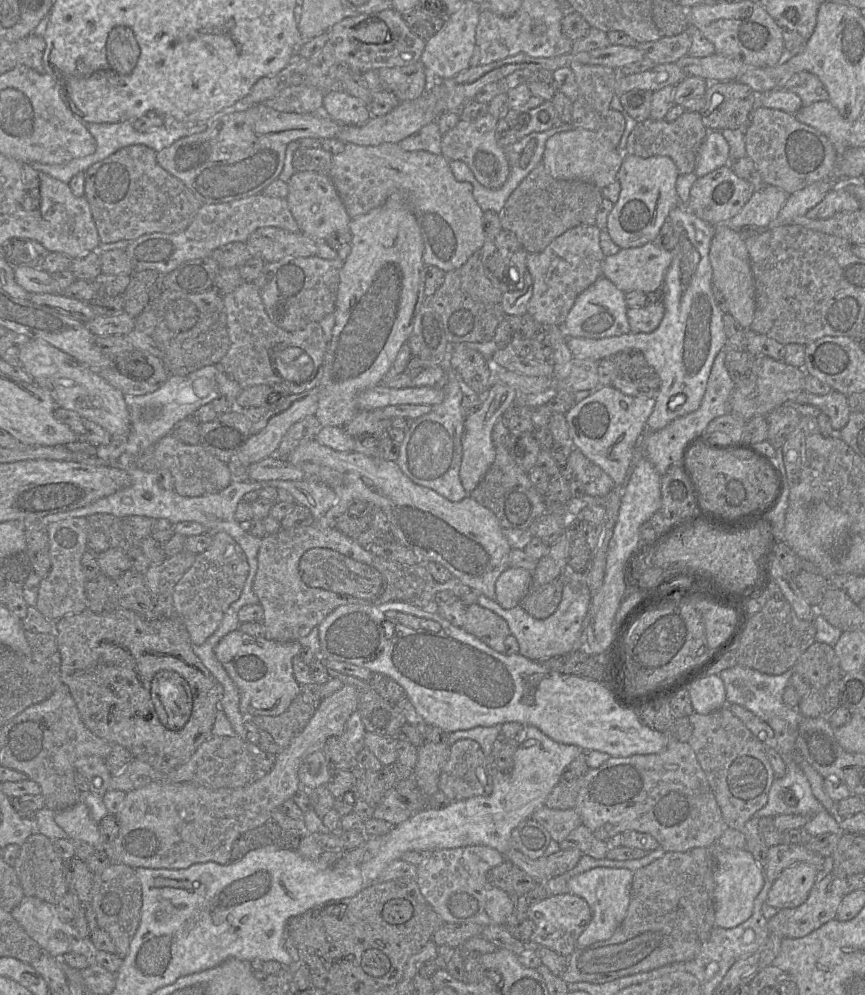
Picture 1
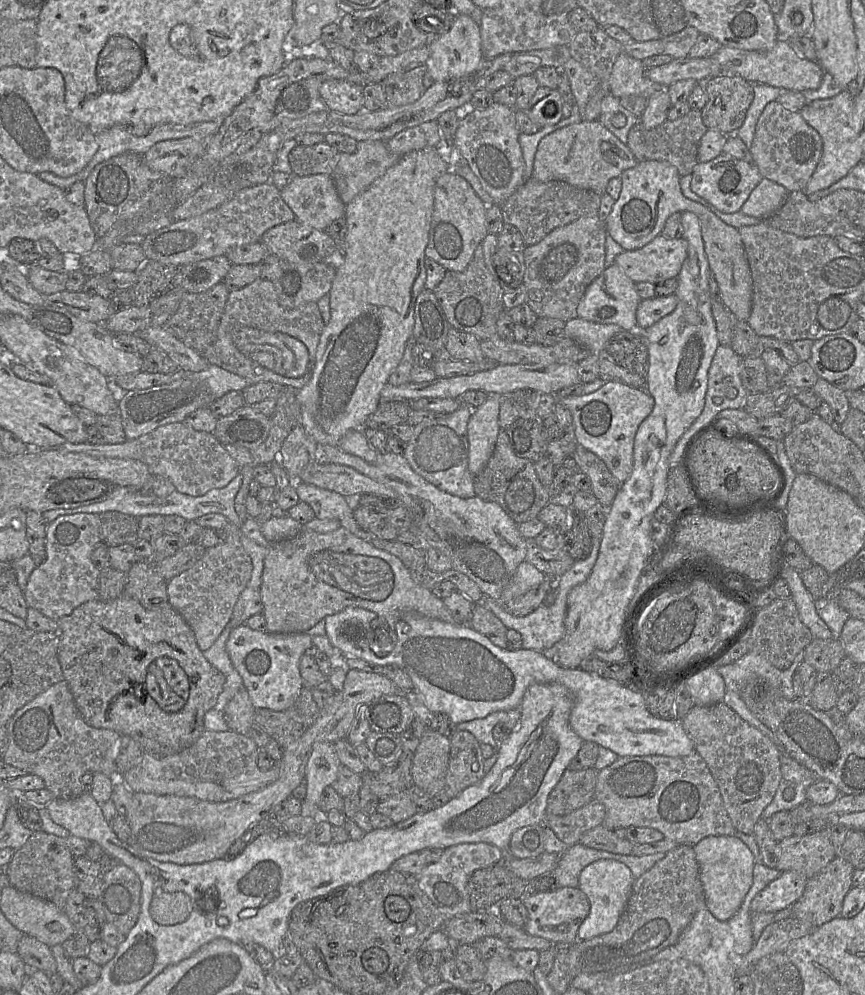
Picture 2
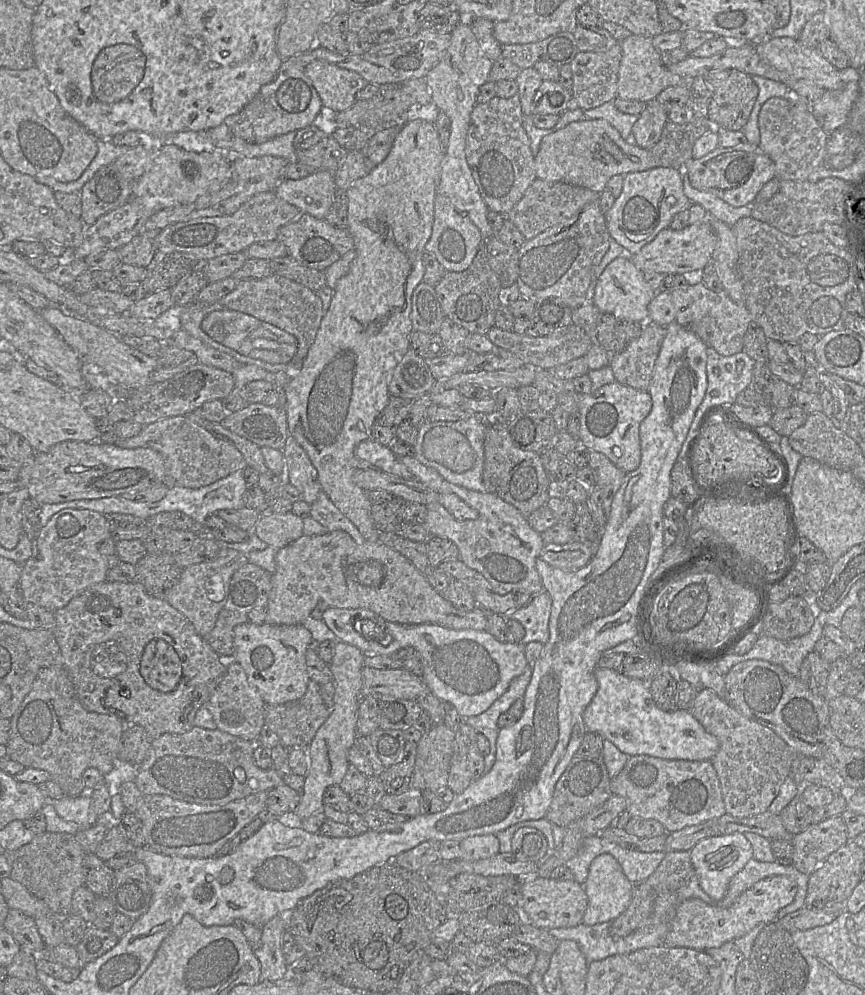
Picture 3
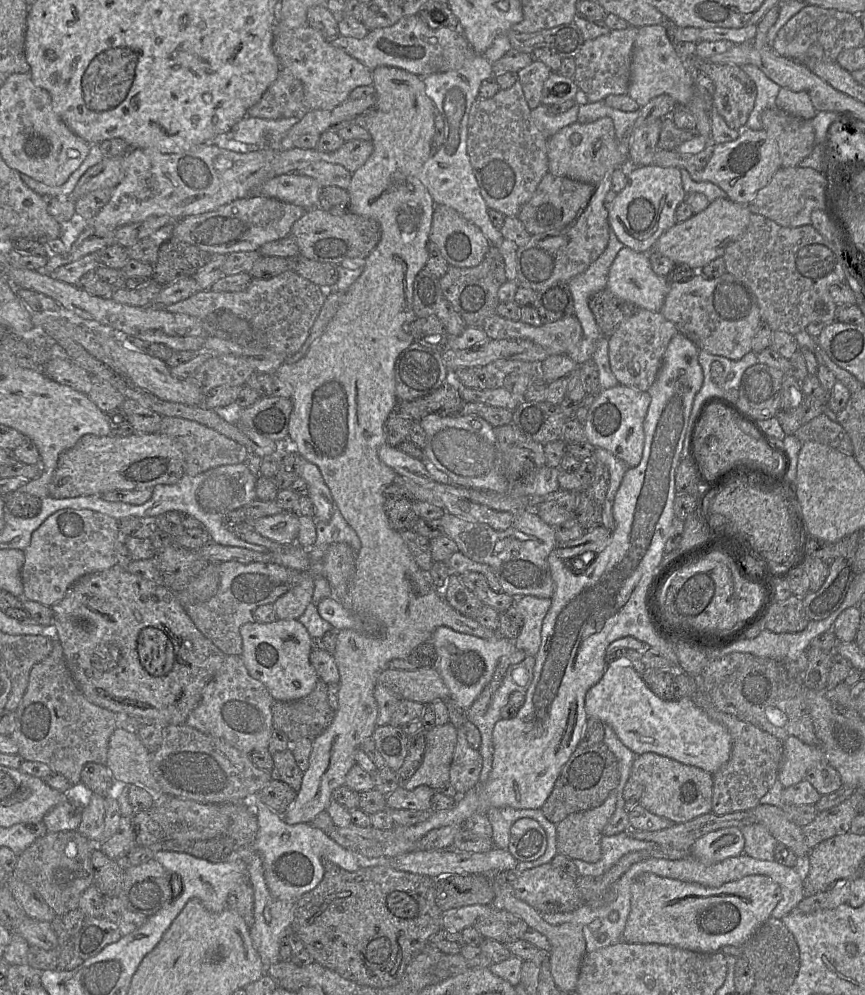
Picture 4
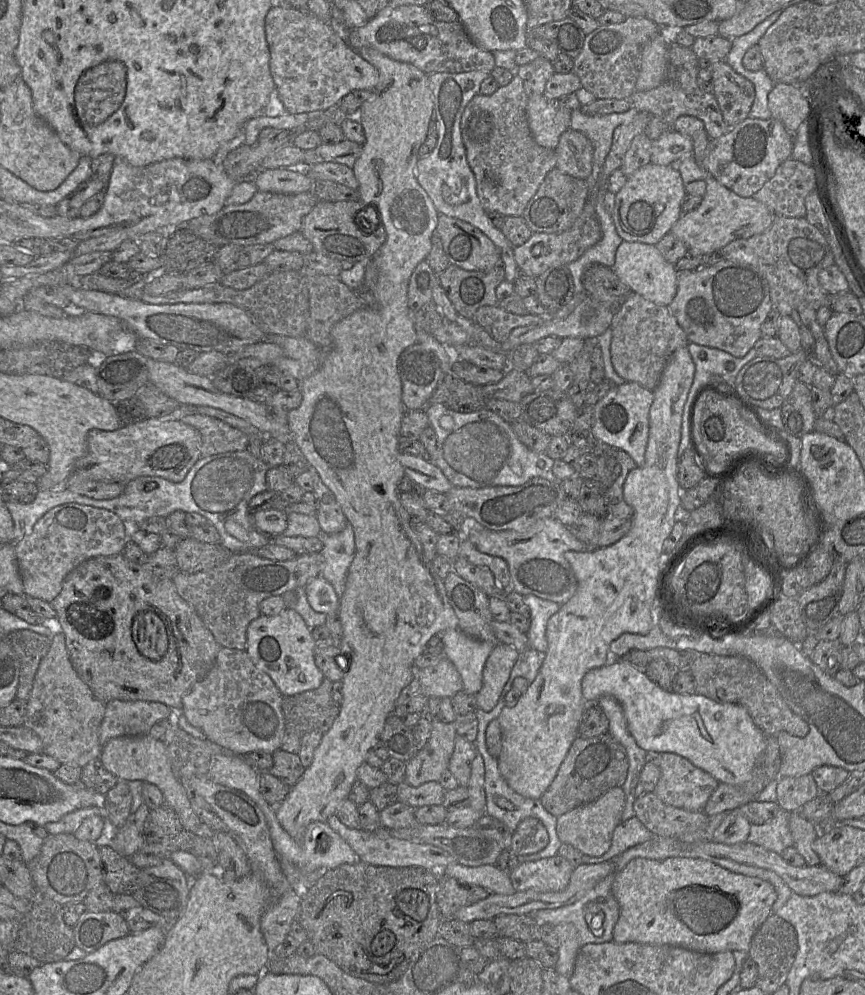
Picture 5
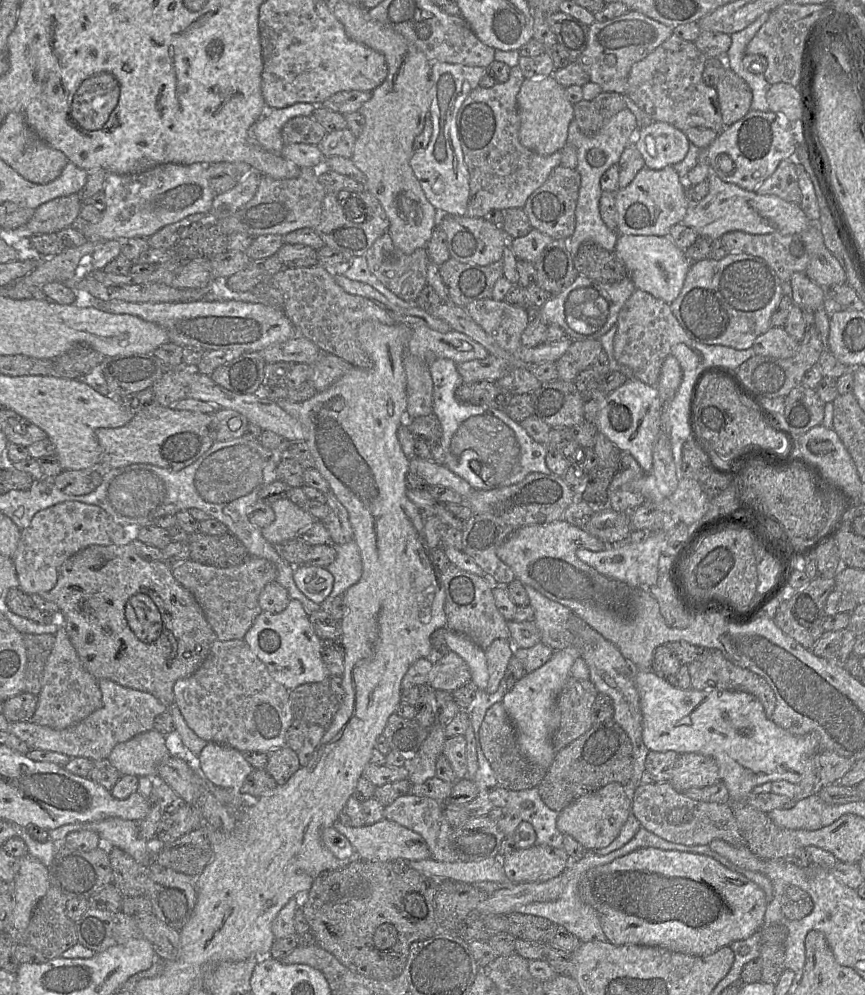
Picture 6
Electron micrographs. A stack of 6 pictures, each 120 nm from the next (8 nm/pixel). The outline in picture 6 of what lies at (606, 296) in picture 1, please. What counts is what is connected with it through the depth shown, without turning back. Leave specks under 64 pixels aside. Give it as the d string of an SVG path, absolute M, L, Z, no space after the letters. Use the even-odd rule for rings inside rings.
M619 235L614 251L616 257L627 270L627 275L633 281L636 289L645 291L655 298L671 304L680 294L691 262L685 256L685 250L677 247L667 236L655 235Z

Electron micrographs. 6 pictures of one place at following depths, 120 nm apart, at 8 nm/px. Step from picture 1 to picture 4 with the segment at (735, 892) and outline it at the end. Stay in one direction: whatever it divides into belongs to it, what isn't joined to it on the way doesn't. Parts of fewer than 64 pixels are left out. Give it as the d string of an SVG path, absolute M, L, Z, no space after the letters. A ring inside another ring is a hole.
M722 828L698 839L691 847L690 856L701 863L714 864L744 854L744 847L740 828Z

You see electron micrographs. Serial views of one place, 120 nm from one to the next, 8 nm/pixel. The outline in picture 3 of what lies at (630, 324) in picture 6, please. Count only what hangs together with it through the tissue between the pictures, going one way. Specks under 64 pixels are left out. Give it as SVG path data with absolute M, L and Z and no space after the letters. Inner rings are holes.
M646 321L639 337L632 340L622 352L611 355L609 366L615 380L637 390L648 391L665 335L666 326Z

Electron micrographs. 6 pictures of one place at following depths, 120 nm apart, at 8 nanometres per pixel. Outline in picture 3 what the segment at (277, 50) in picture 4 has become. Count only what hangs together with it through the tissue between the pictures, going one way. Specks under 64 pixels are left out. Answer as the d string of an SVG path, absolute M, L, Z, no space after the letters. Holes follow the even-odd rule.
M315 60L305 68L322 105L323 113L338 113L352 107L356 94L368 82L357 72L338 67L323 60Z

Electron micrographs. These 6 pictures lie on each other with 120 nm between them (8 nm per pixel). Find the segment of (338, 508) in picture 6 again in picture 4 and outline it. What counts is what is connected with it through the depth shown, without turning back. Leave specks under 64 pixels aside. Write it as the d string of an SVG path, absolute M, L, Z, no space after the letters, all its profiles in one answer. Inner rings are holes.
M300 454L299 477L307 483L307 495L315 507L315 520L323 522L329 521L336 508L331 491L324 482L318 467L304 459Z

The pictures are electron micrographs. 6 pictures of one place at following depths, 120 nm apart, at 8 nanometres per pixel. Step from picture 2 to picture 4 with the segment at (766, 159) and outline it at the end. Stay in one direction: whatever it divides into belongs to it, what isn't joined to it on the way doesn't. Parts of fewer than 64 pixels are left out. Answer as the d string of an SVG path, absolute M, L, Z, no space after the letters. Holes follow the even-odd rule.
M777 107L761 113L762 129L777 143L781 167L794 167L814 149L815 132L810 120L793 116Z

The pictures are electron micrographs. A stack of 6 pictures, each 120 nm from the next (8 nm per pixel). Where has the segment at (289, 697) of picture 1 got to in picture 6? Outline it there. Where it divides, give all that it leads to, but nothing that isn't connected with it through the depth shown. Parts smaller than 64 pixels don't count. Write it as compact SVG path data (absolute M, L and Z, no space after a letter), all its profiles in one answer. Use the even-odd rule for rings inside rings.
M291 599L287 608L279 614L262 611L246 633L244 640L258 659L265 664L272 678L290 691L302 684L321 682L331 676L322 660L324 641L315 633L309 615L299 600Z

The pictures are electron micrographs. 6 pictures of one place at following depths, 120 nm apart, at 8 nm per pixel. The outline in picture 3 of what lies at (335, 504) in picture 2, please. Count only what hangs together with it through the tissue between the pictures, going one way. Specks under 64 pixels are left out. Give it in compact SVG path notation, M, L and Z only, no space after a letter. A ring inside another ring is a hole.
M323 490L311 504L310 516L329 532L344 531L358 544L366 542L358 528L333 504Z

